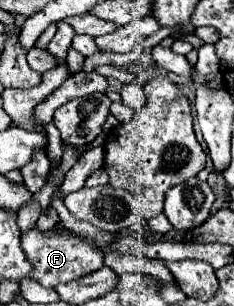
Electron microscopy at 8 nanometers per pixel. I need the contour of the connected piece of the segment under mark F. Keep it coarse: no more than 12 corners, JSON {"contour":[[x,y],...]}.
{"contour":[[36,228],[22,234],[34,264],[46,288],[104,266],[90,244]]}

